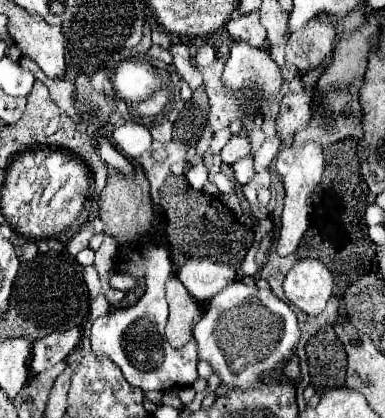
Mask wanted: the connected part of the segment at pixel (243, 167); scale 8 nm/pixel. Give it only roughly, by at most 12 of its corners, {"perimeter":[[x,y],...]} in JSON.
{"perimeter":[[252,156],[232,166],[238,184],[244,186],[254,176]]}

